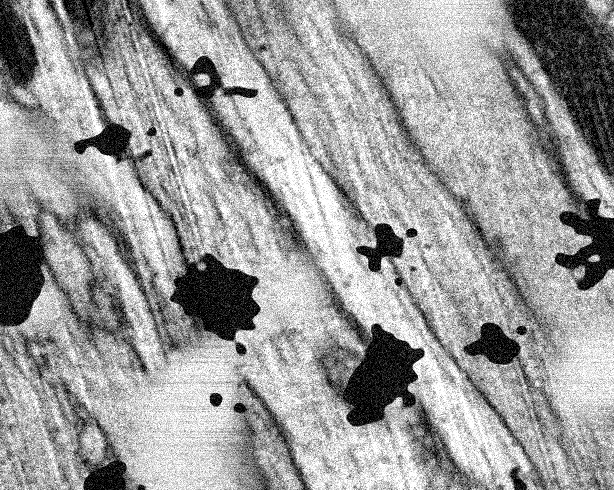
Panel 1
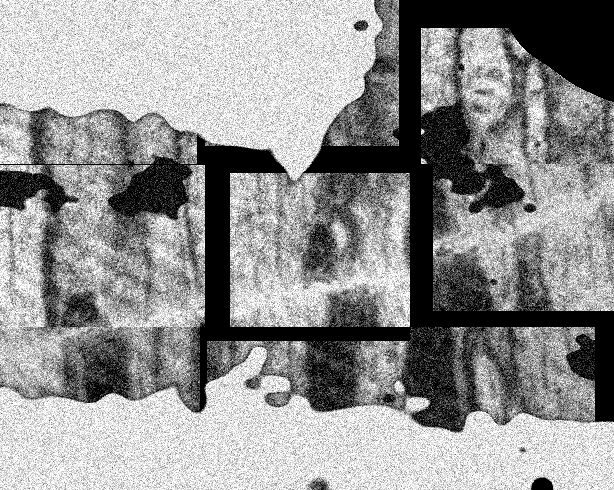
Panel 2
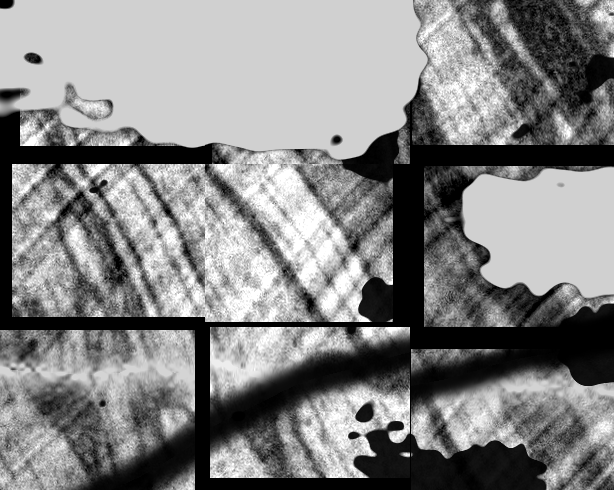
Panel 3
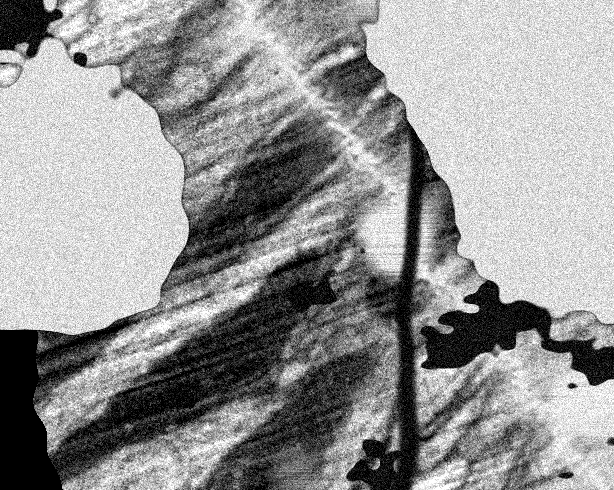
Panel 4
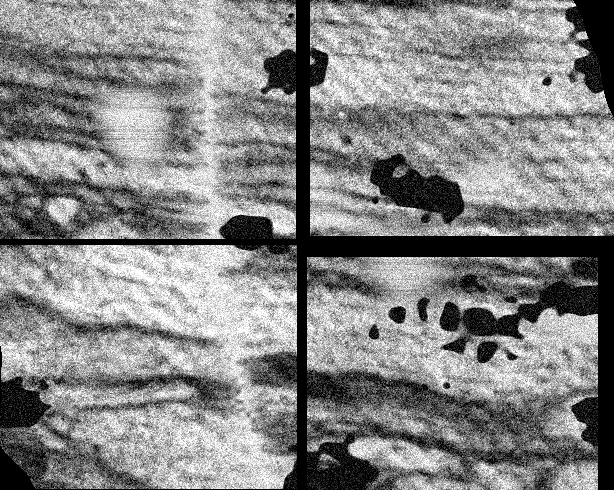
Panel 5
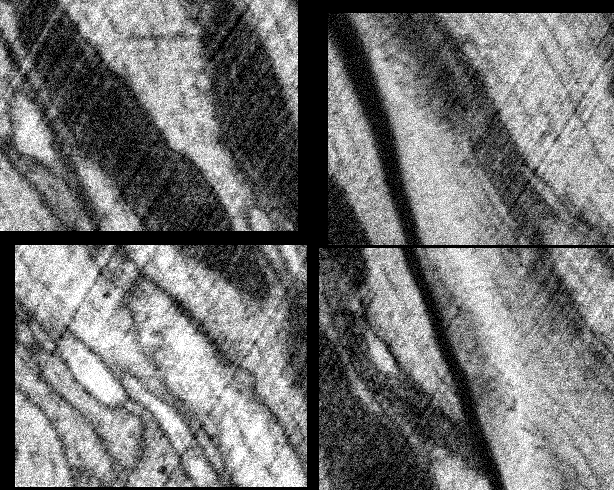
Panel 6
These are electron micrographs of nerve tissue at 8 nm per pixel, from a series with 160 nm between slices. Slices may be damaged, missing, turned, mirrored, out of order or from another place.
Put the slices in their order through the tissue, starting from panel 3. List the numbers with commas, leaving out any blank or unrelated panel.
3, 1, 5, 2, 6, 4

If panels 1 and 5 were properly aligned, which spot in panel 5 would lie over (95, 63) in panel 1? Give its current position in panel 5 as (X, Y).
(549, 374)

